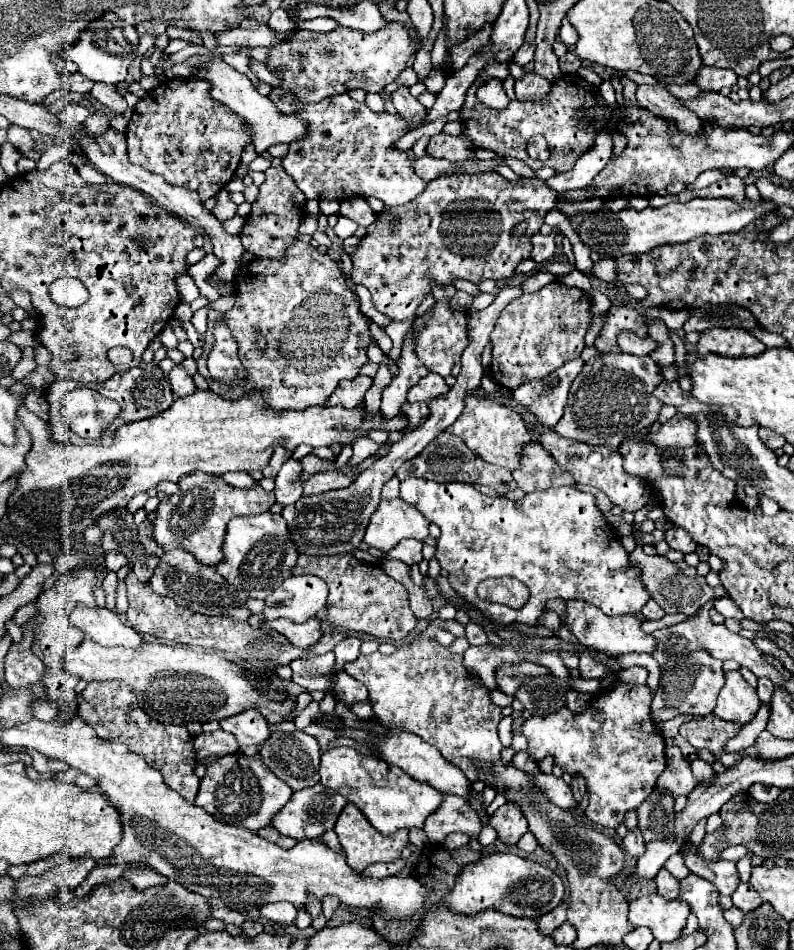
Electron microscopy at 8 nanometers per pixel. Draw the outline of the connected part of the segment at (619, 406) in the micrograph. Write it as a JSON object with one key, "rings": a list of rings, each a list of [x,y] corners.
{"rings":[[[612,305],[600,333],[596,335],[596,349],[608,353],[604,359],[592,359],[584,365],[580,375],[574,379],[568,395],[568,405],[564,417],[554,427],[562,437],[584,441],[588,445],[608,445],[618,449],[618,445],[634,435],[644,433],[662,409],[660,401],[652,397],[652,389],[662,381],[660,367],[650,357],[634,357],[620,353],[616,345],[616,335],[622,329],[632,329],[640,337],[648,335],[646,317],[632,305]]]}

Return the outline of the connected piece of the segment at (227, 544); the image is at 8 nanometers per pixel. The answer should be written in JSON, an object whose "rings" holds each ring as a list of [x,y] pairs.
{"rings":[[[270,511],[256,517],[232,519],[226,529],[222,551],[224,559],[214,569],[220,571],[220,575],[224,575],[230,585],[250,593],[250,597],[254,599],[266,599],[272,589],[280,587],[280,583],[290,577],[290,569],[294,567],[298,557],[296,547],[290,541],[286,521],[282,519],[282,515],[274,515]]]}

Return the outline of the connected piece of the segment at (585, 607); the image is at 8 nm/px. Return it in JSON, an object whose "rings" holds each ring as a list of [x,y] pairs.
{"rings":[[[572,599],[566,603],[566,613],[562,617],[562,625],[576,635],[576,639],[584,647],[594,647],[598,651],[608,651],[610,655],[622,655],[630,651],[638,653],[652,653],[654,651],[654,639],[646,635],[640,629],[640,621],[634,615],[604,615],[598,607],[592,607],[588,603],[582,603],[578,599]]]}

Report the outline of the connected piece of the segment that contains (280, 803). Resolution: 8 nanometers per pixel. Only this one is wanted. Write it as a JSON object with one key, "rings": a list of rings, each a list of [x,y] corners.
{"rings":[[[236,753],[226,755],[224,759],[218,759],[208,767],[204,779],[200,781],[200,791],[194,803],[222,823],[244,827],[248,831],[258,831],[260,827],[272,823],[272,815],[276,815],[276,811],[280,811],[280,807],[284,807],[288,799],[290,787],[264,767],[258,753],[252,757]]]}

